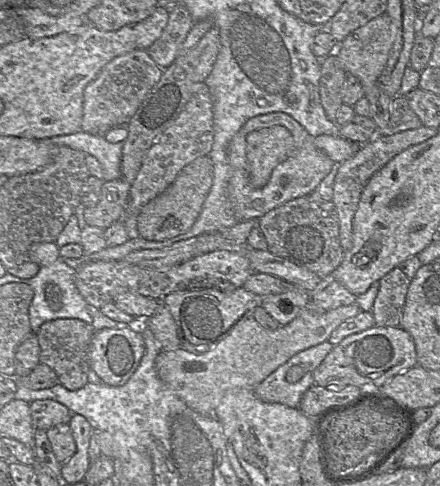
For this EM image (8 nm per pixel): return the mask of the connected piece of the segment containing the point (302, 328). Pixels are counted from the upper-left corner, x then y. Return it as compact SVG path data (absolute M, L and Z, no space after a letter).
M357 303L340 306L325 312L316 312L307 306L290 323L280 326L276 330L264 329L253 317L243 319L230 330L225 338L217 342L211 350L203 354L194 354L182 348L160 352L156 357L156 372L159 379L169 389L174 391L188 407L202 415L213 416L226 391L232 388L254 389L255 386L296 353L328 341L331 333L340 324L356 316L361 311Z

